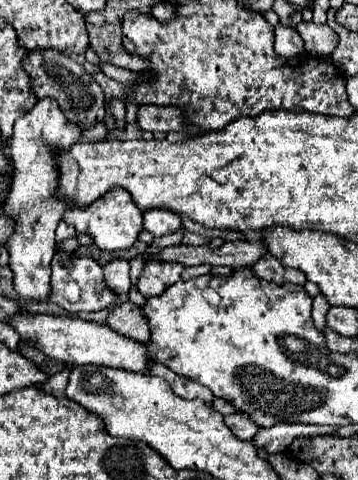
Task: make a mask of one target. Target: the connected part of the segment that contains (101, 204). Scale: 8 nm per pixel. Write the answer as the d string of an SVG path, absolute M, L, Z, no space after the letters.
M112 189L86 209L72 209L68 207L64 213L64 221L72 223L78 233L86 233L94 239L96 247L100 251L118 251L118 249L130 249L136 241L142 227L142 211L136 209L136 203L132 201L130 193L124 189Z

